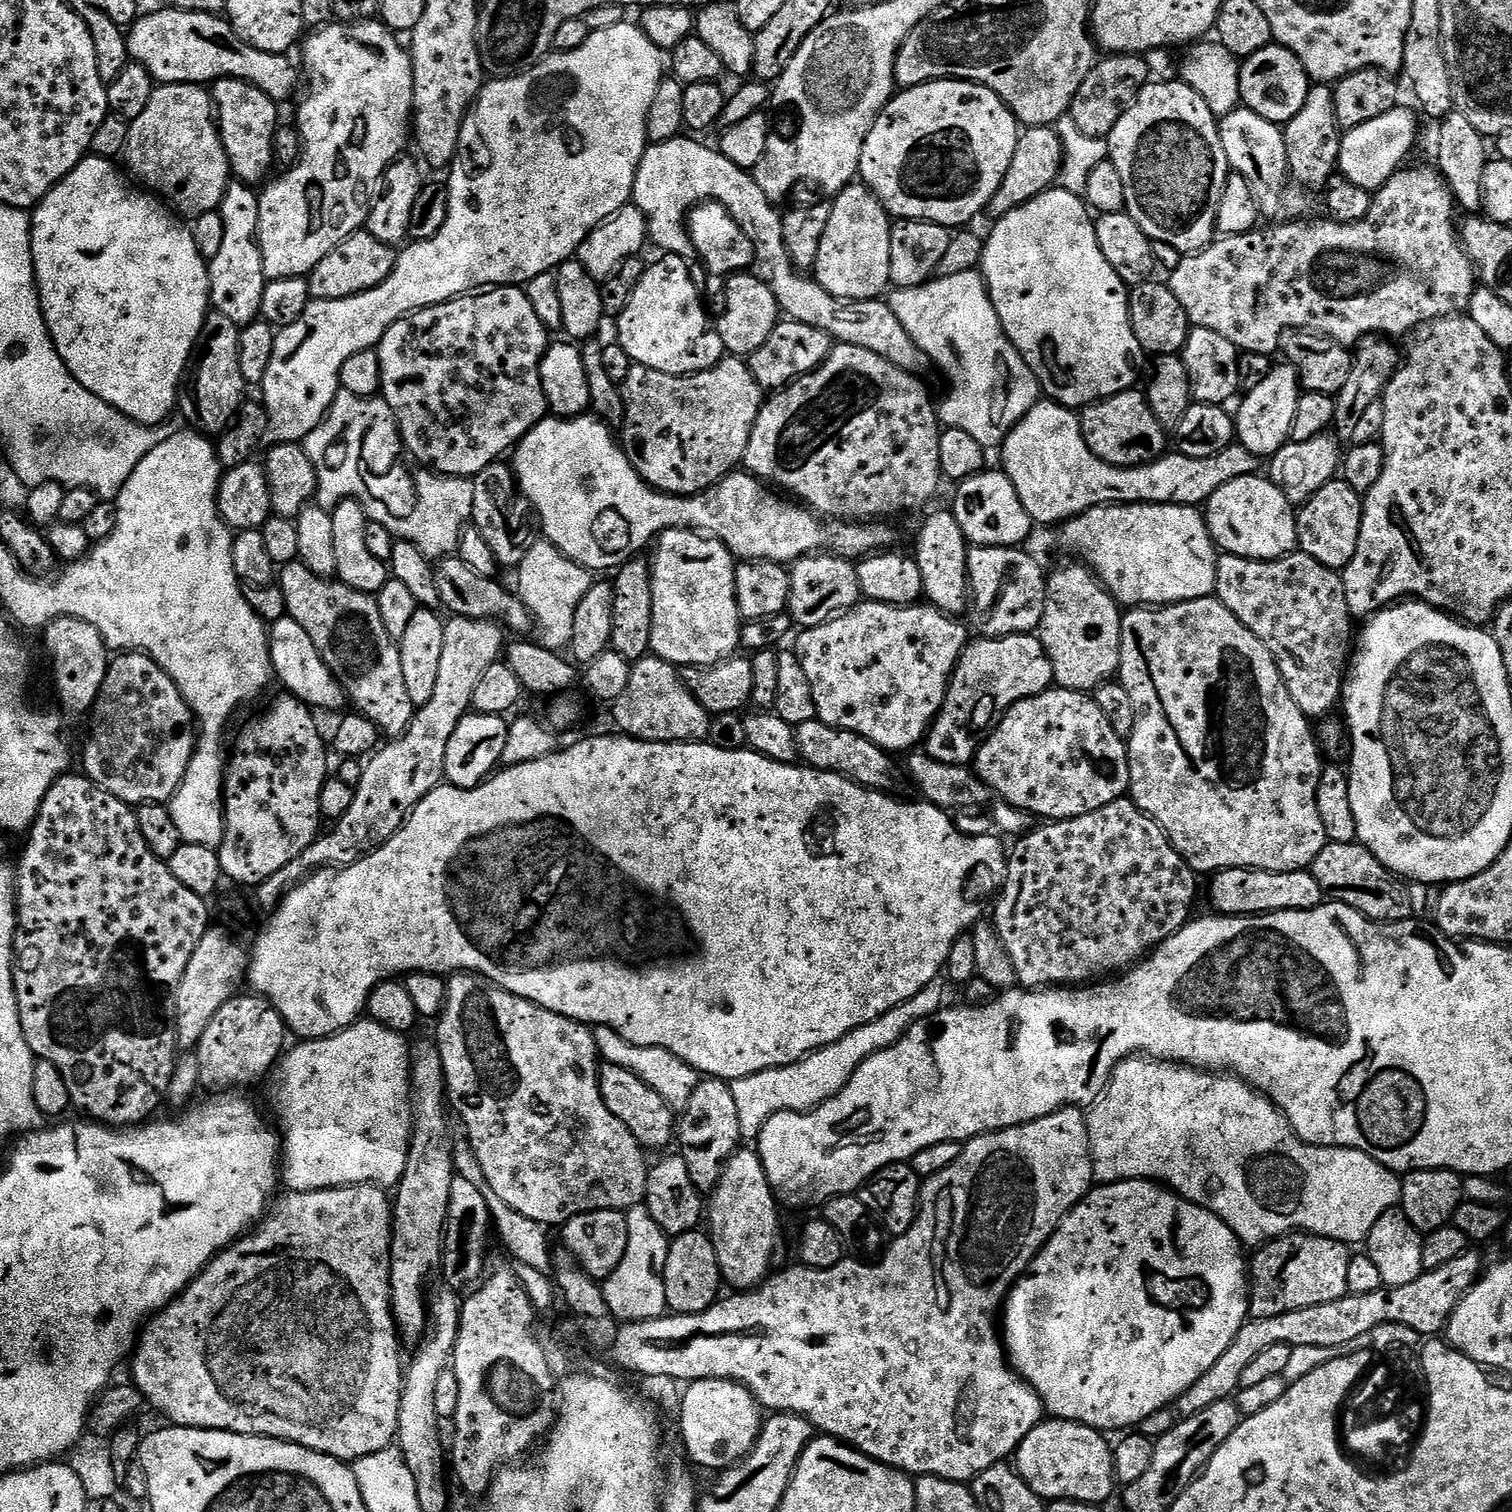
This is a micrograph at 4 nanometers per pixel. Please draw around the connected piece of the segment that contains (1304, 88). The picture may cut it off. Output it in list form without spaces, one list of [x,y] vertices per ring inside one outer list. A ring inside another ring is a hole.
[[[1275,42],[1267,44],[1258,54],[1247,57],[1240,66],[1241,101],[1243,107],[1270,122],[1283,126],[1302,110],[1310,87],[1308,71],[1288,48]]]

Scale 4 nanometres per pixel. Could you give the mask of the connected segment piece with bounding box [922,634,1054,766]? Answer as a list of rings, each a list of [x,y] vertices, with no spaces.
[[[1039,635],[976,638],[960,656],[948,684],[944,705],[923,741],[923,751],[931,760],[947,764],[973,763],[978,747],[976,720],[984,730],[991,729],[1009,708],[1031,696],[1047,692],[1054,684],[1054,666]]]

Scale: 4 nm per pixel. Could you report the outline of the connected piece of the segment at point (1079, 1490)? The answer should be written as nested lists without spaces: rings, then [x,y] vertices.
[[[1045,1418],[1038,1426],[1034,1426],[1034,1430],[1030,1430],[1030,1434],[1026,1434],[1020,1447],[1016,1449],[1014,1467],[1016,1473],[1026,1482],[1026,1486],[1030,1486],[1030,1490],[1034,1490],[1034,1494],[1045,1502],[1077,1500],[1087,1504],[1103,1505],[1104,1500],[1110,1499],[1112,1491],[1118,1488],[1116,1470],[1112,1461],[1113,1445],[1110,1440],[1108,1444],[1108,1440],[1109,1437],[1099,1428],[1091,1428],[1073,1420]]]

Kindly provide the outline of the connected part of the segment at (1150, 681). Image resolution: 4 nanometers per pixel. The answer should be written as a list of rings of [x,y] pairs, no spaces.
[[[1207,596],[1197,600],[1187,600],[1181,604],[1136,606],[1125,611],[1120,618],[1120,671],[1118,673],[1118,682],[1126,690],[1126,694],[1130,694],[1130,698],[1134,702],[1134,718],[1136,719],[1134,730],[1126,740],[1128,765],[1130,766],[1130,782],[1128,783],[1130,800],[1161,827],[1168,836],[1169,842],[1173,844],[1174,850],[1192,867],[1193,872],[1197,874],[1203,874],[1203,872],[1215,874],[1224,871],[1226,868],[1251,868],[1253,872],[1302,872],[1311,869],[1314,858],[1318,858],[1318,854],[1322,854],[1324,847],[1330,843],[1326,834],[1326,826],[1322,826],[1322,817],[1318,815],[1318,782],[1322,771],[1320,746],[1317,737],[1314,735],[1313,725],[1312,728],[1308,725],[1311,724],[1309,717],[1304,716],[1302,710],[1298,710],[1298,706],[1294,706],[1294,698],[1290,698],[1290,690],[1286,690],[1286,682],[1282,678],[1270,650],[1266,650],[1266,646],[1262,646],[1259,638],[1254,634],[1250,634],[1250,630],[1246,630],[1246,626],[1242,626],[1242,622],[1238,622],[1238,618],[1234,618],[1234,614],[1230,614],[1230,610],[1226,610],[1226,606],[1222,601]]]

